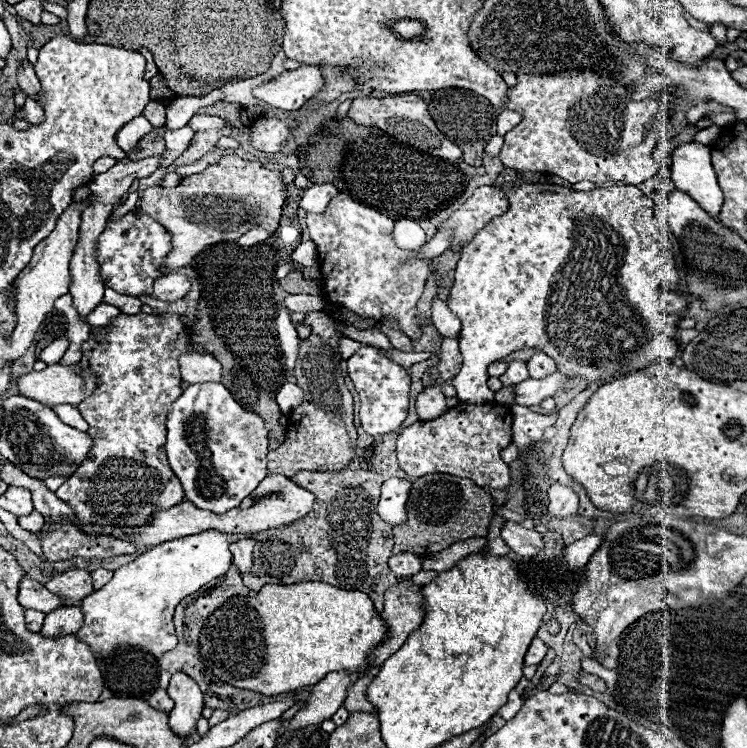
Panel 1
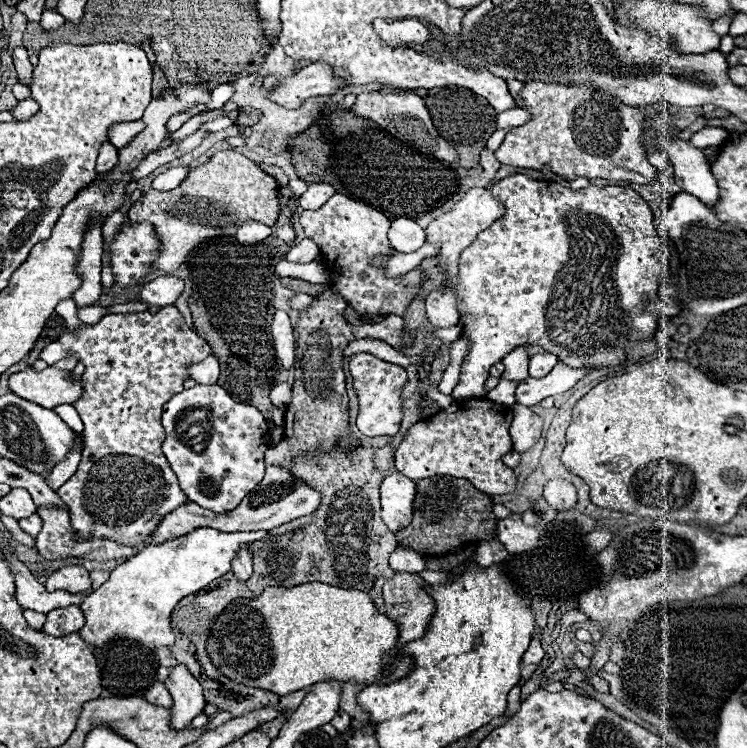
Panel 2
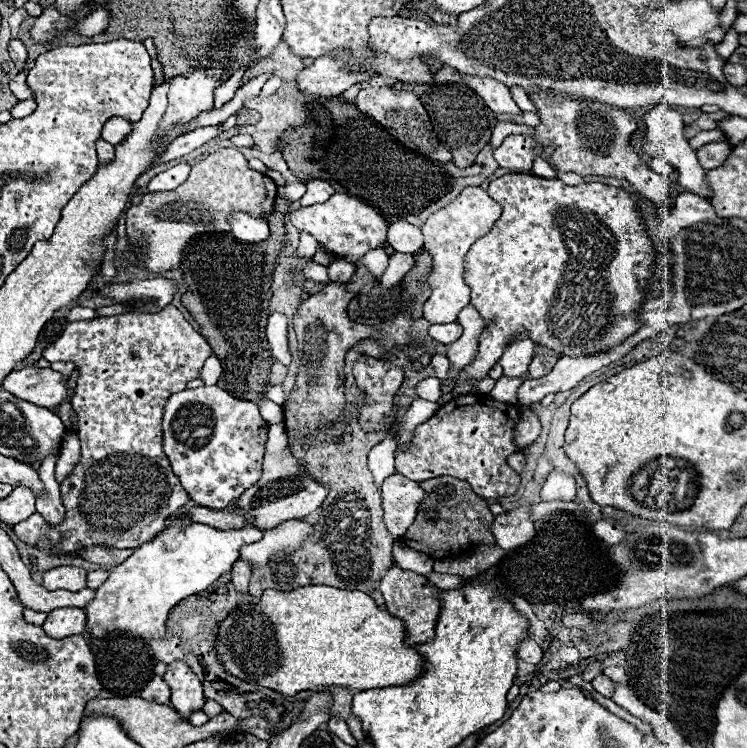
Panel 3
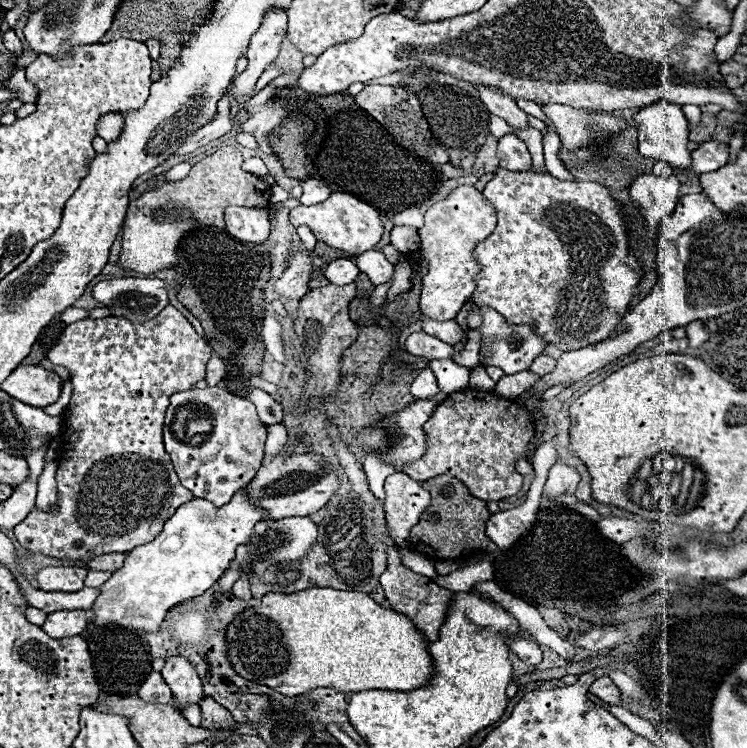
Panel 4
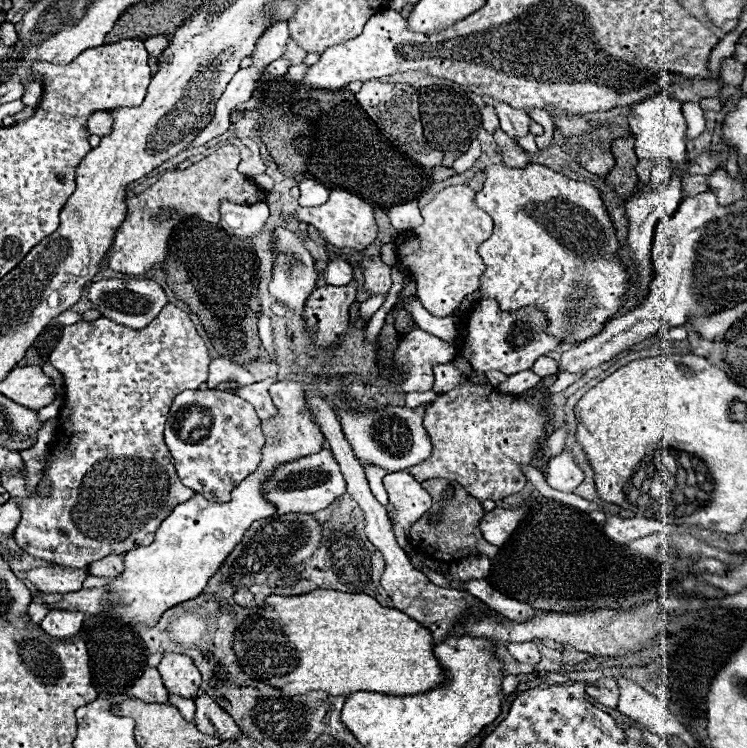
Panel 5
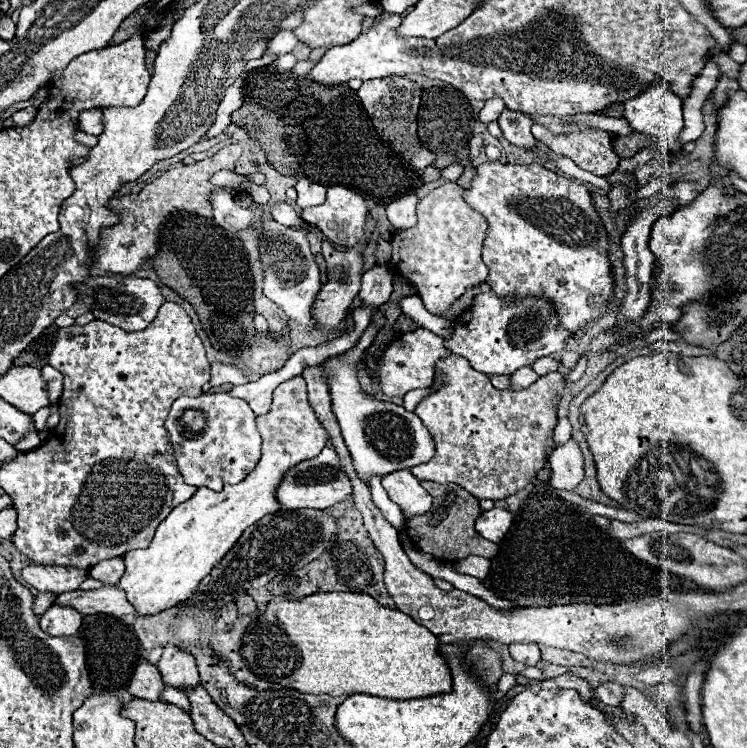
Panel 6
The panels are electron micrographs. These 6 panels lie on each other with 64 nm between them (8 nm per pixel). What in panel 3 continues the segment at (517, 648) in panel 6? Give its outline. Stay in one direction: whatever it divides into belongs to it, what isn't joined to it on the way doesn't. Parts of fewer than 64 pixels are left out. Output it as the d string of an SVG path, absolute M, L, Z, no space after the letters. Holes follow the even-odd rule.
M526 638L518 644L518 658L528 664L540 664L542 662L542 648L532 638Z

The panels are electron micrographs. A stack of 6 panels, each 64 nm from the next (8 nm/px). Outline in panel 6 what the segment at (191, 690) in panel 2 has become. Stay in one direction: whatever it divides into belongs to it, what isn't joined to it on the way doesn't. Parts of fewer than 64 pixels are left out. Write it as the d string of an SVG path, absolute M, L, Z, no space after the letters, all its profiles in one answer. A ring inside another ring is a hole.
M164 646L164 654L156 664L166 686L198 686L198 670L196 660L190 652L184 652L176 646Z

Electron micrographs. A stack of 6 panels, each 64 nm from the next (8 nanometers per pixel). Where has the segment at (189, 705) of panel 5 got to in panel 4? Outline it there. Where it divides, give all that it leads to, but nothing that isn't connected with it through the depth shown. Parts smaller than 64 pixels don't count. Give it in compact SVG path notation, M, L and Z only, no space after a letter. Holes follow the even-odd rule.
M182 706L180 708L180 712L182 712L182 716L190 722L190 724L194 724L194 726L200 726L200 708L198 706Z

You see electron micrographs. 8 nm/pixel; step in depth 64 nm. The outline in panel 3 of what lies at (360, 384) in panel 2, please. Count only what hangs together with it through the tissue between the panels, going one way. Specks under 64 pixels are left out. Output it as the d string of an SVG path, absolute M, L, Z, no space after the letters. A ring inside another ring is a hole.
M360 358L354 366L358 388L366 394L360 412L360 424L366 432L388 430L392 424L392 398L402 384L402 370L388 366L384 360Z

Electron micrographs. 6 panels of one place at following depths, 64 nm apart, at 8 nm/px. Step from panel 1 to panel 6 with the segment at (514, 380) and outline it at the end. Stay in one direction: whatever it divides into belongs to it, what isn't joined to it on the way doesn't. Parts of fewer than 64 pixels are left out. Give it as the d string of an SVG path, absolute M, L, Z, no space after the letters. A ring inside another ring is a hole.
M482 292L474 296L472 306L462 312L456 320L454 332L444 346L452 354L464 356L474 370L484 374L514 374L518 368L532 366L538 358L560 352L568 338L570 330L560 330L560 316L554 310L554 304L544 296L524 296L508 304L502 296L494 292Z

